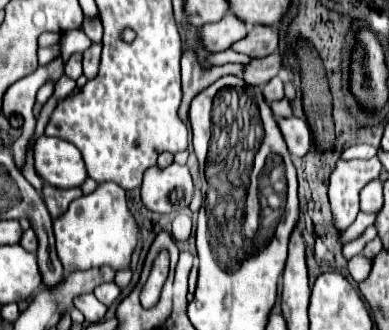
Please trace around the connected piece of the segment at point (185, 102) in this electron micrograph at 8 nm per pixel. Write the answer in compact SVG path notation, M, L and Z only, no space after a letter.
M194 49L186 51L182 55L182 107L180 107L180 117L186 121L186 113L190 107L190 101L196 97L196 93L210 83L214 83L218 77L232 74L239 75L244 69L244 64L228 63L222 66L204 67L198 59Z

